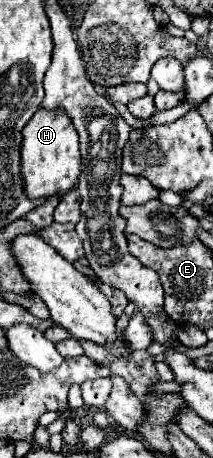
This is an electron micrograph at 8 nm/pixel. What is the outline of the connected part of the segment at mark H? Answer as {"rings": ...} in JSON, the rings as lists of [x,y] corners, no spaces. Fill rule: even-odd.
{"rings":[[[39,111],[23,127],[21,143],[21,175],[23,189],[31,201],[39,201],[49,195],[63,195],[75,187],[81,173],[81,155],[79,155],[79,135],[63,111]]]}

